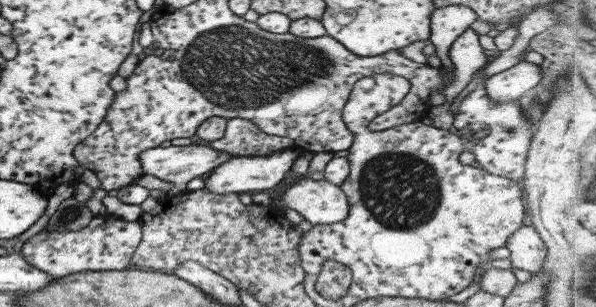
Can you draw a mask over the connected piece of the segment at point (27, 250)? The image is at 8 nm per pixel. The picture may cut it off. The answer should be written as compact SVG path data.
M107 212L103 216L94 216L87 227L75 232L49 232L43 228L25 242L22 254L28 264L48 276L67 276L91 270L123 271L131 267L131 258L141 242L142 226L139 220L125 221Z

